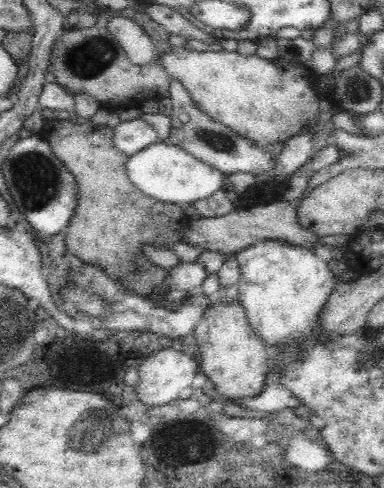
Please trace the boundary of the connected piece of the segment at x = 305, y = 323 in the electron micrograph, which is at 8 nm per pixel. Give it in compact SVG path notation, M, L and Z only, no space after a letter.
M262 240L234 254L239 270L239 301L252 329L272 352L292 340L312 337L317 328L318 312L336 290L336 279L327 262L314 255L313 249L285 240Z

